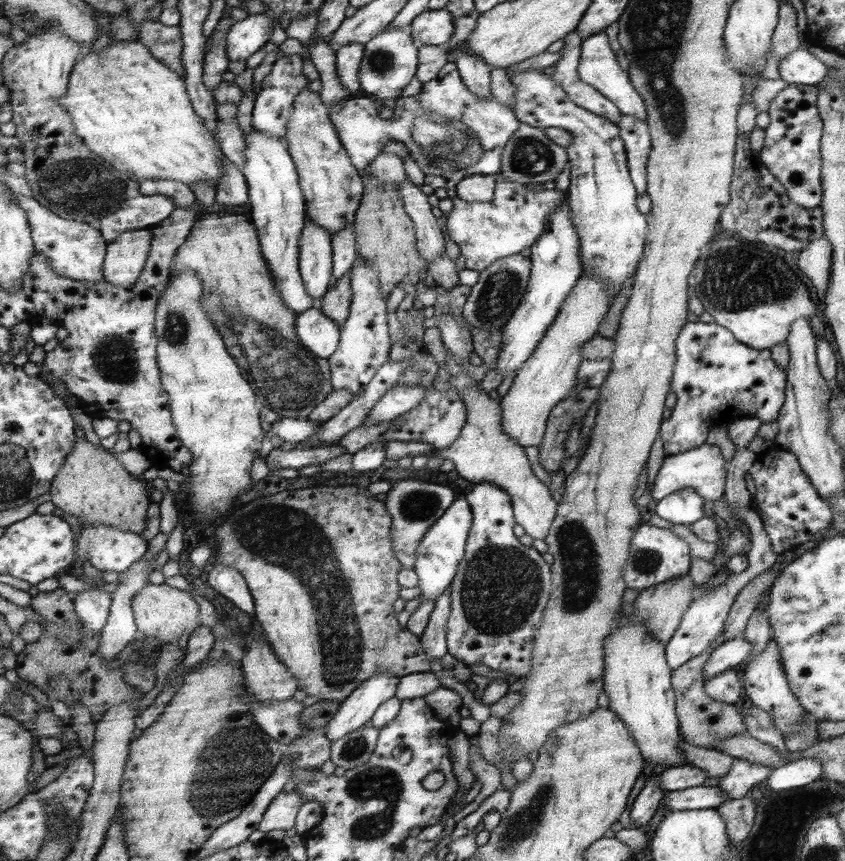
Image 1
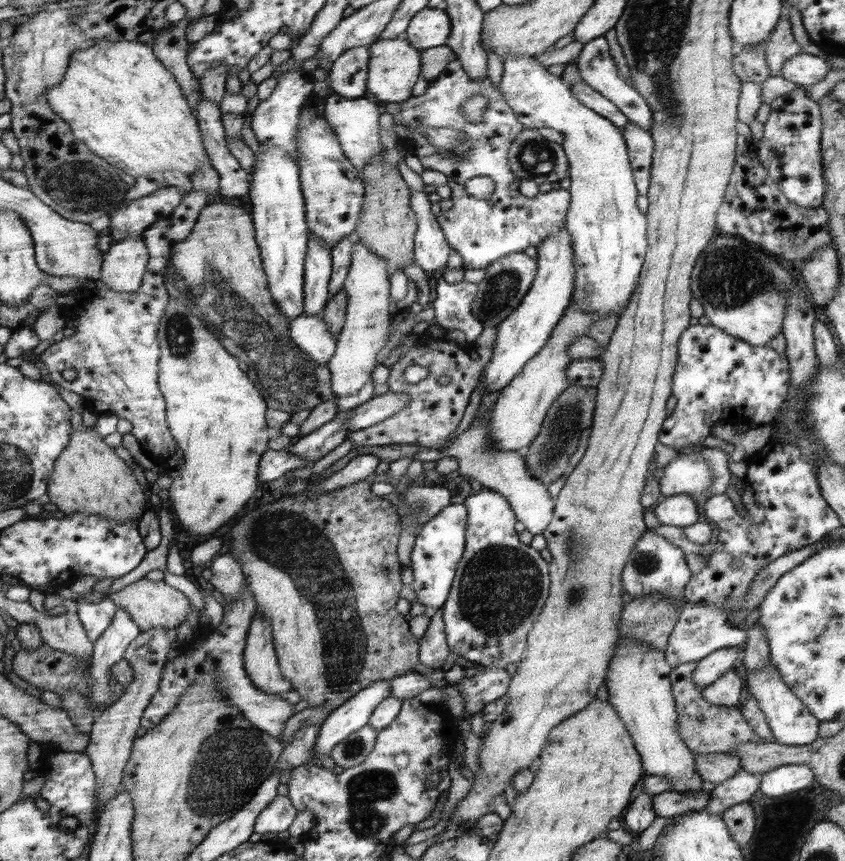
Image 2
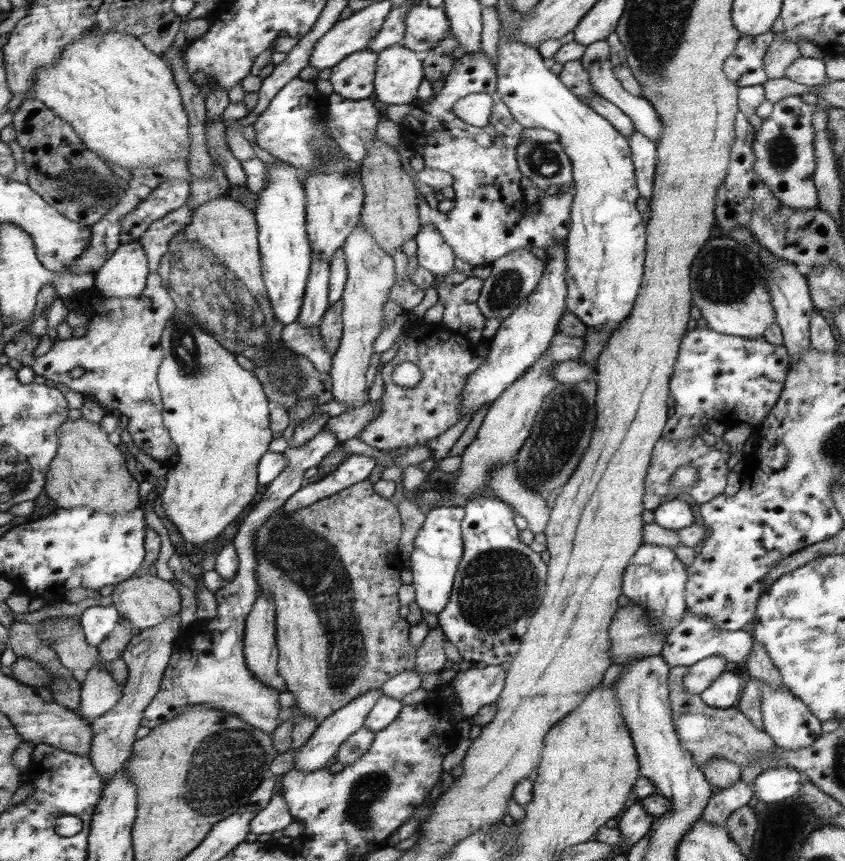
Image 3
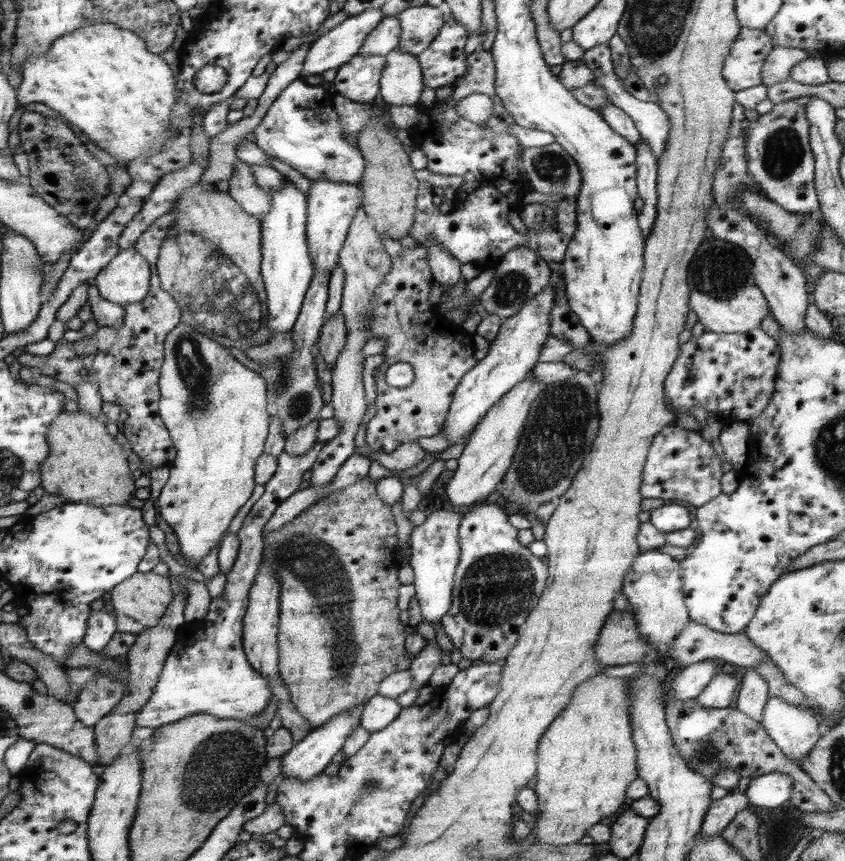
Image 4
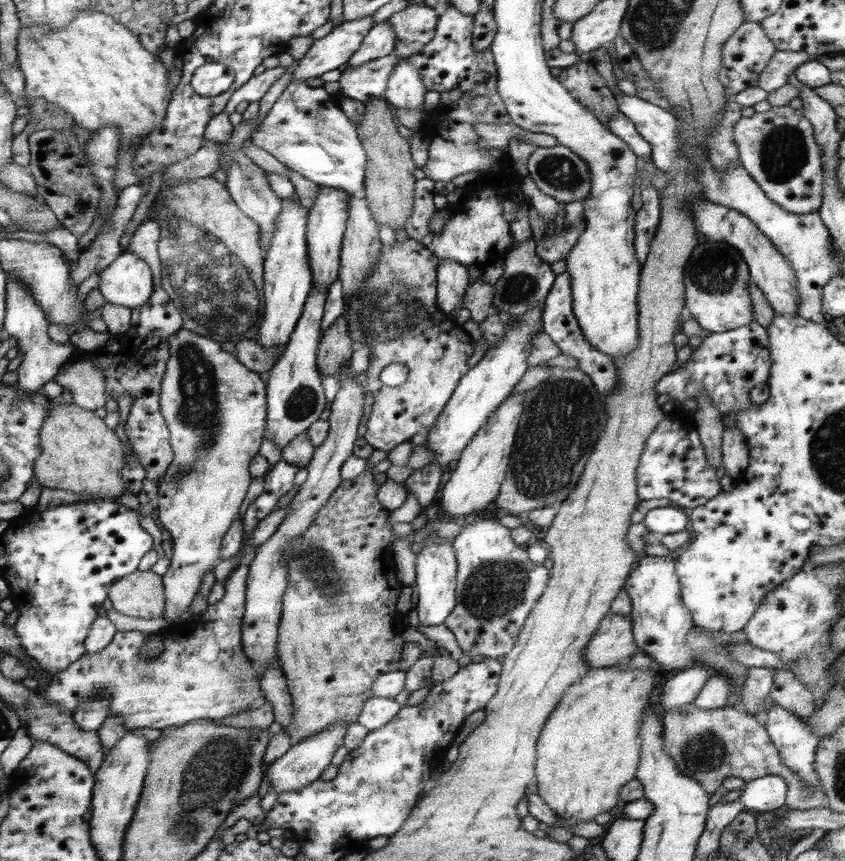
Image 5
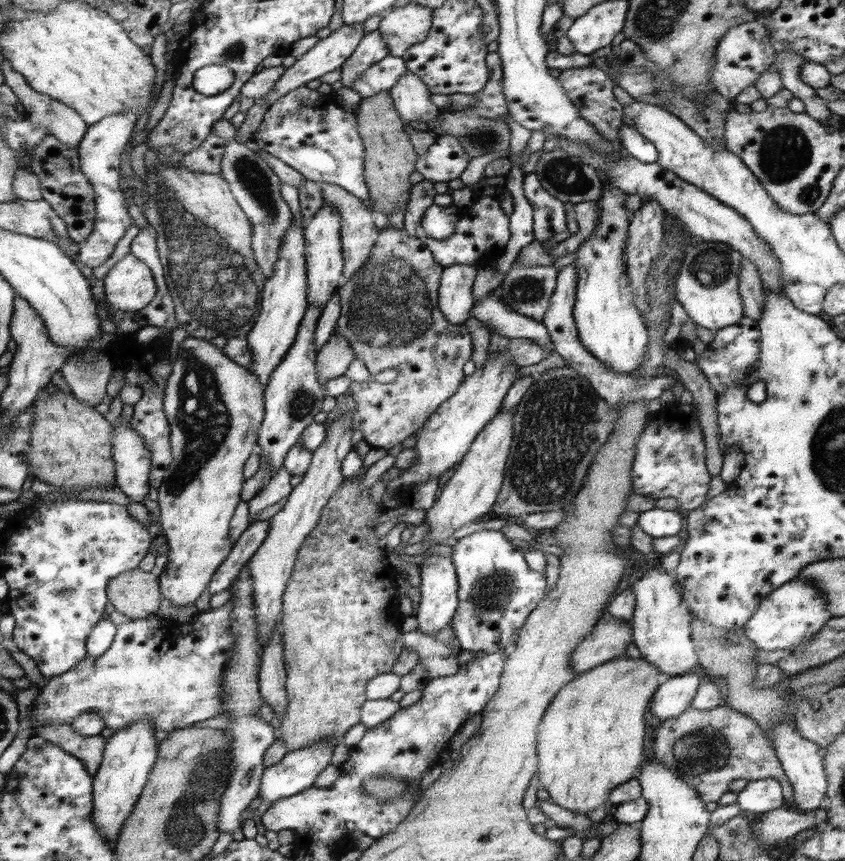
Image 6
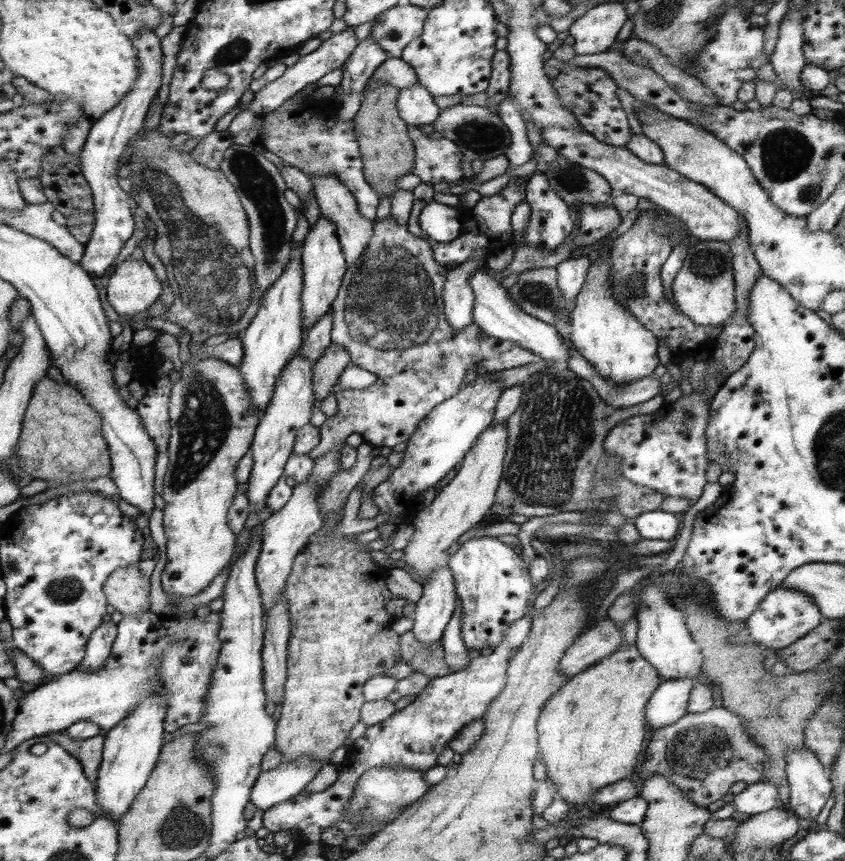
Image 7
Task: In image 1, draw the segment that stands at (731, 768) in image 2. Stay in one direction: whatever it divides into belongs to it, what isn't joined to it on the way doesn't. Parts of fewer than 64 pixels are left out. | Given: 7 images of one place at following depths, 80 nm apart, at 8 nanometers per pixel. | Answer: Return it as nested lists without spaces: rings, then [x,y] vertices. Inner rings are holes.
[[[682,739],[680,749],[684,751],[684,757],[688,764],[704,769],[712,778],[722,778],[734,762],[734,758],[713,749],[700,748]]]

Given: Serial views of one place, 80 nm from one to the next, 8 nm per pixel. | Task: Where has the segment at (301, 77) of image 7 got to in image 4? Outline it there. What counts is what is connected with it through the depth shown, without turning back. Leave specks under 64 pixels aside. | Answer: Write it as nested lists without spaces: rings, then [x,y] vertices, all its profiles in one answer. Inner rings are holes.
[[[368,9],[359,15],[347,17],[343,22],[319,36],[311,43],[308,54],[304,59],[303,77],[306,78],[310,74],[321,75],[325,70],[338,68],[342,63],[348,62],[358,55],[360,47],[369,32],[372,32],[372,29],[378,26],[383,17],[382,9]]]

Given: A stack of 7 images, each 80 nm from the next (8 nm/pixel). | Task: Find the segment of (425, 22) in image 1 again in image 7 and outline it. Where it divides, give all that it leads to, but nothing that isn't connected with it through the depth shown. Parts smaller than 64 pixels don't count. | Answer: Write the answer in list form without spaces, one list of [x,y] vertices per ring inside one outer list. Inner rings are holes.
[[[405,1],[375,18],[371,35],[392,58],[401,58],[404,47],[423,33],[428,11]]]

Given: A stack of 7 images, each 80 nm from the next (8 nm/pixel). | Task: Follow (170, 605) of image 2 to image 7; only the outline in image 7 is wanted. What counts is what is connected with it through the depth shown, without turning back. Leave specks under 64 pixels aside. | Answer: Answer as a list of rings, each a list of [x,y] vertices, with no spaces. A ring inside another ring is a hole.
[[[138,565],[116,570],[108,577],[103,590],[107,595],[107,602],[122,615],[142,614],[150,608],[150,580]]]

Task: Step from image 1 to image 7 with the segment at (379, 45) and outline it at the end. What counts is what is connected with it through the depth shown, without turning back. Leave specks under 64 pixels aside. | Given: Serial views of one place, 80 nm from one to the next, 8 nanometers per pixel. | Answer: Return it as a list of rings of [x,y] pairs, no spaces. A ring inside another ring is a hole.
[[[416,81],[408,88],[399,89],[396,106],[400,118],[406,124],[432,124],[438,118],[441,109],[434,103],[434,95]]]

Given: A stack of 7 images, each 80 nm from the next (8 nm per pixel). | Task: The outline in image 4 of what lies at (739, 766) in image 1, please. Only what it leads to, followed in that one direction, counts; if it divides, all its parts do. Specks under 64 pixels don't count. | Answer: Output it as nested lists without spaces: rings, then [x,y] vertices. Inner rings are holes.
[[[732,790],[723,798],[711,799],[709,807],[702,822],[703,837],[721,834],[724,828],[734,820],[734,816],[742,810],[749,809],[750,804],[745,791]]]

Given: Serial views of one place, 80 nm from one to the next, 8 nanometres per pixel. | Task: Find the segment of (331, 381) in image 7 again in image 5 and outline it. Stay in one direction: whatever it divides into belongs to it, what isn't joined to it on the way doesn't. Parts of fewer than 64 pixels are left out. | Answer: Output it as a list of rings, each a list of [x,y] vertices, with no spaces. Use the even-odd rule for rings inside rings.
[[[343,315],[329,327],[324,330],[324,338],[319,343],[318,365],[322,375],[338,375],[351,359],[354,340]]]

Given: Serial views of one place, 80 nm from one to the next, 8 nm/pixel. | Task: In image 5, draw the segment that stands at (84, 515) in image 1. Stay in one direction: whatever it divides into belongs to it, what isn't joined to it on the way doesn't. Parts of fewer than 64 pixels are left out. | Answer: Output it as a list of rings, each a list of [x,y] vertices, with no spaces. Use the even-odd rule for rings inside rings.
[[[53,399],[51,412],[39,435],[42,449],[35,460],[35,478],[42,487],[90,494],[102,501],[114,501],[124,494],[127,489],[122,476],[125,446],[94,411]]]

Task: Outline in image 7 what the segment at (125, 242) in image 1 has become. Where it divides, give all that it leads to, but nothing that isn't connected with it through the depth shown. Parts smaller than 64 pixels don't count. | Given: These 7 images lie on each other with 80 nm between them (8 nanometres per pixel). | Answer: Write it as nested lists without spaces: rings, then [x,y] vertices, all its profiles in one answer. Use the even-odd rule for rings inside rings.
[[[128,257],[108,279],[110,306],[122,317],[131,318],[150,308],[162,294],[163,282],[145,261]]]

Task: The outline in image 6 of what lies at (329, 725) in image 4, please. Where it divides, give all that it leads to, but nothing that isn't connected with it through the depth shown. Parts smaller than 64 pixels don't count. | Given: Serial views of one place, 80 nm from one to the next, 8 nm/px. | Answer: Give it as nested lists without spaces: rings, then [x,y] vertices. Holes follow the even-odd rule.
[[[318,742],[314,746],[288,752],[281,762],[266,767],[263,770],[263,778],[259,788],[259,796],[262,802],[270,801],[273,803],[275,800],[280,800],[280,798],[293,797],[295,794],[300,794],[307,788],[314,786],[318,774],[331,764],[334,749],[335,746],[328,744],[328,742]]]

